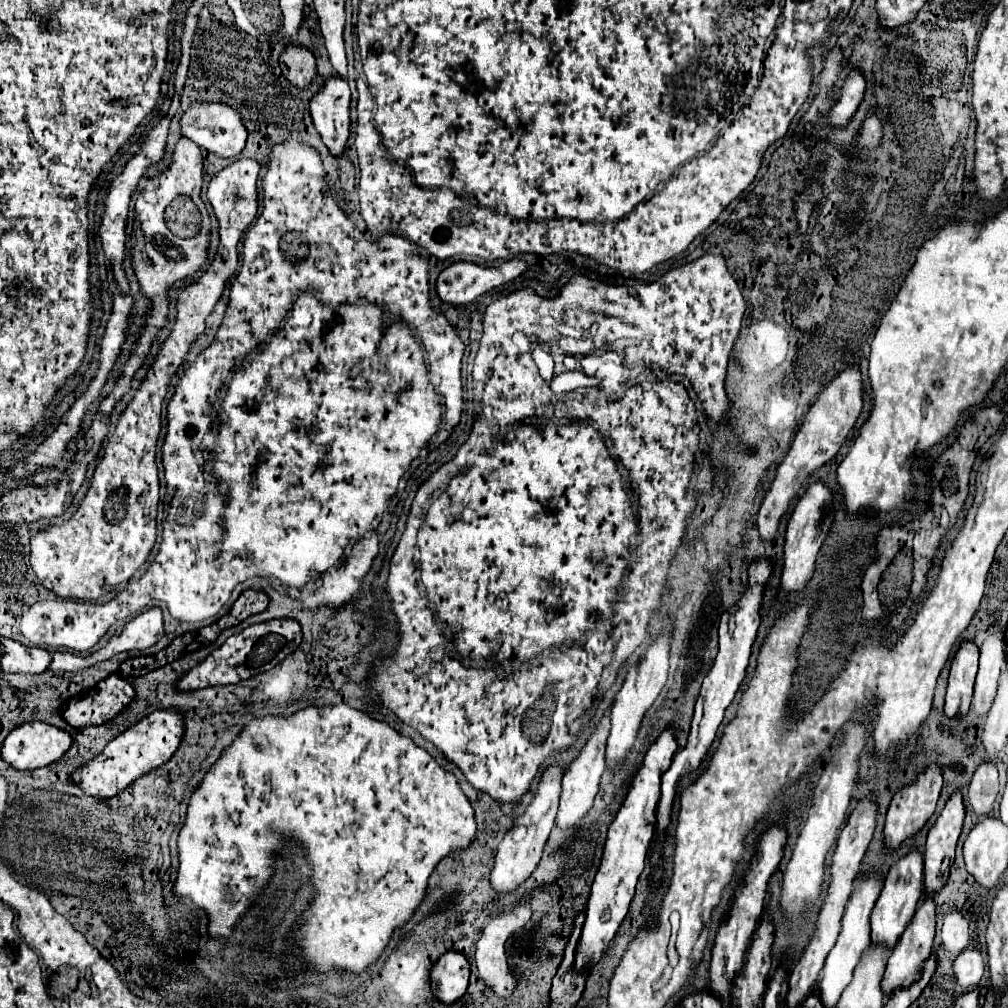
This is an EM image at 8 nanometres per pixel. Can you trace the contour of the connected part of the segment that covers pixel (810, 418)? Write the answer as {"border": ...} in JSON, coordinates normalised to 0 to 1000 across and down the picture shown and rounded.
{"border":[[[841,363],[839,367],[829,371],[829,375],[812,391],[812,395],[808,397],[808,401],[796,415],[796,421],[792,423],[792,429],[786,437],[786,442],[780,454],[776,456],[776,460],[772,462],[770,474],[752,506],[752,526],[754,526],[756,536],[764,536],[770,530],[772,518],[776,510],[780,508],[782,498],[792,490],[794,480],[810,464],[813,464],[815,460],[819,460],[831,450],[841,429],[845,427],[851,413],[855,411],[855,403],[857,403],[857,383],[855,383],[855,371],[849,363]]]}

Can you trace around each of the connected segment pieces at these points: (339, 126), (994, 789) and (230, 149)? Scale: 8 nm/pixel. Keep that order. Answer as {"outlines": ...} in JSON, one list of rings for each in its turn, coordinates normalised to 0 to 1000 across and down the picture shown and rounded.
{"outlines":[[[[329,75],[308,99],[308,113],[319,141],[329,153],[339,153],[347,135],[347,87],[343,77]]],[[[984,756],[972,758],[960,782],[960,796],[970,810],[982,808],[990,790],[990,764]]],[[[204,99],[190,101],[188,107],[179,117],[179,131],[181,131],[181,135],[192,139],[198,147],[202,147],[206,151],[212,151],[220,157],[236,155],[242,149],[244,135],[246,135],[238,113],[232,107],[228,107],[226,103],[212,101],[212,99],[208,99],[208,101],[204,101]]]]}

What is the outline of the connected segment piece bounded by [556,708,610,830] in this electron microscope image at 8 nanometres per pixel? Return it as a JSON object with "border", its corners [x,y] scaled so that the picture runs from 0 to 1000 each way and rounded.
{"border":[[[605,702],[599,706],[599,710],[595,712],[593,720],[587,724],[587,728],[583,730],[579,742],[575,744],[573,752],[563,760],[560,774],[558,774],[558,790],[556,790],[556,802],[554,802],[554,810],[552,810],[552,817],[558,823],[567,821],[575,812],[581,810],[581,806],[587,802],[589,790],[593,786],[593,778],[595,778],[595,770],[599,766],[599,746],[601,746],[601,734],[605,728]]]}

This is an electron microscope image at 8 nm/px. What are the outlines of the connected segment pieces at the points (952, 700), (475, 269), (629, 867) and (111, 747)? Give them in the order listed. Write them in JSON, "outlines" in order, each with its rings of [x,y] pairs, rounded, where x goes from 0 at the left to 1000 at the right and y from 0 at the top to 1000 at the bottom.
{"outlines":[[[[954,635],[942,659],[938,683],[938,710],[946,712],[960,706],[964,696],[968,665],[970,665],[970,641],[966,637]]],[[[510,254],[508,258],[496,264],[450,260],[437,270],[433,288],[435,288],[435,294],[444,302],[462,302],[478,294],[480,290],[510,278],[522,268],[524,268],[524,262],[516,254]]],[[[663,720],[643,742],[643,746],[639,748],[637,760],[625,774],[621,792],[619,792],[609,815],[603,821],[603,833],[601,833],[601,841],[599,841],[597,859],[591,867],[591,873],[587,877],[587,887],[585,887],[585,893],[581,899],[581,915],[577,921],[575,935],[573,935],[571,960],[589,958],[597,950],[601,938],[609,931],[615,915],[619,913],[619,909],[623,905],[633,869],[639,863],[643,839],[649,829],[651,802],[653,802],[653,794],[655,794],[655,772],[665,762],[665,756],[667,756],[667,750],[671,748],[671,744],[673,744],[673,734],[671,734],[669,722]]],[[[157,704],[149,710],[141,712],[133,720],[125,722],[119,730],[109,734],[105,742],[87,754],[83,760],[75,762],[71,766],[71,776],[83,784],[83,788],[93,792],[111,792],[113,788],[121,786],[125,780],[129,780],[137,770],[143,766],[161,760],[169,754],[169,750],[175,746],[179,732],[183,728],[181,720],[181,708],[175,704]]]]}

